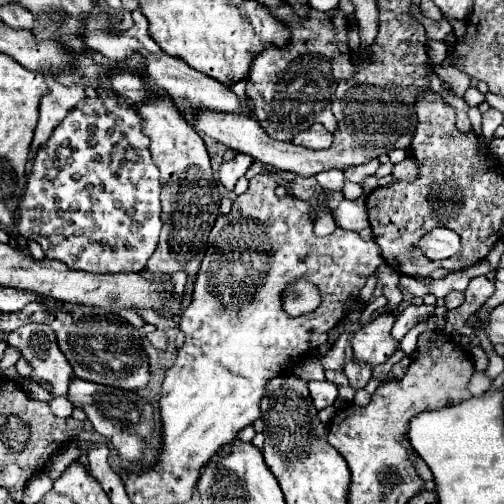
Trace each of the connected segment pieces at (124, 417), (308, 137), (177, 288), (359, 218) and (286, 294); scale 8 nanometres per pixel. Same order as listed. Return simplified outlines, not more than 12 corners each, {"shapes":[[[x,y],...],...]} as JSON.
{"shapes":[[[70,380],[86,412],[124,460],[138,462],[154,426],[136,392]],[[324,128],[300,132],[292,144],[320,150],[332,144],[332,134]],[[184,270],[171,275],[173,296],[182,297],[187,283]],[[342,200],[332,212],[336,226],[370,226],[366,206]],[[294,280],[282,292],[288,316],[314,312],[320,290],[308,280]]]}

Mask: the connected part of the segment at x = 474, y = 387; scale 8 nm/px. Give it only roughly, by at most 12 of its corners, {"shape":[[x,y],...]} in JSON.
{"shape":[[484,372],[470,378],[468,390],[472,396],[484,394],[492,384]]}

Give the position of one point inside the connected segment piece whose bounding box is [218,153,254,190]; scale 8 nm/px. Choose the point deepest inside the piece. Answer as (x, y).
(230, 171)

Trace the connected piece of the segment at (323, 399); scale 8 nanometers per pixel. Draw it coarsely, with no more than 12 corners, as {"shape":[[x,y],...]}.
{"shape":[[308,382],[318,410],[332,406],[338,390],[332,382]]}

